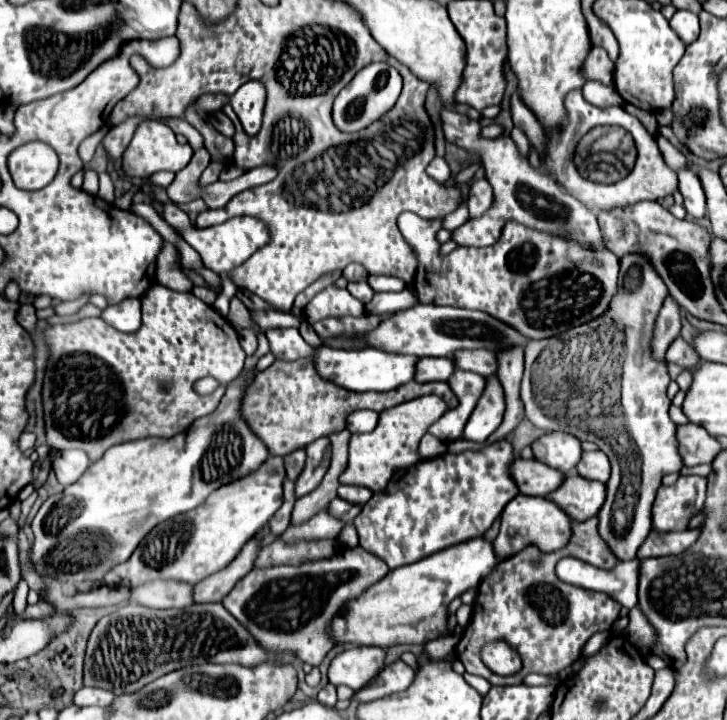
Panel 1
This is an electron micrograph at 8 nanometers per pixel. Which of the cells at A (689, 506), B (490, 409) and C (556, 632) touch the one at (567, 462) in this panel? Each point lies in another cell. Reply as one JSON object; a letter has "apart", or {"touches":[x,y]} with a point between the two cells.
{"A":"apart","B":"apart","C":"apart"}

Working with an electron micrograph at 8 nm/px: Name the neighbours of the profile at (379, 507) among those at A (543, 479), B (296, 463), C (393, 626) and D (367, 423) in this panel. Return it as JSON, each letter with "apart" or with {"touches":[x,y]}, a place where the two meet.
{"A":{"touches":[512,476]},"B":"apart","C":{"touches":[436,552]},"D":"apart"}

